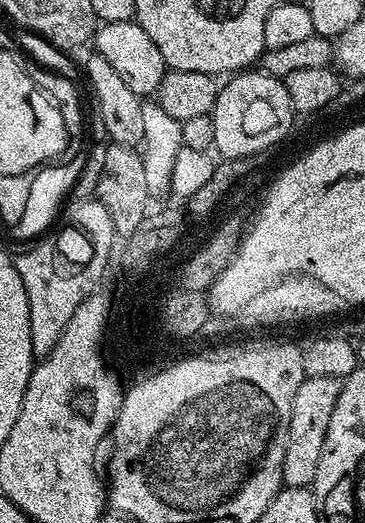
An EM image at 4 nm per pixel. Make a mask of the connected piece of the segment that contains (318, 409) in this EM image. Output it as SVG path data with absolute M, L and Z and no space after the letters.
M330 376L305 377L304 382L298 384L298 392L294 392L294 404L290 404L288 443L282 464L284 486L311 487L314 472L318 468L318 456L322 454L326 428L330 426L330 415L334 412L334 404L338 402L341 385L341 379Z

